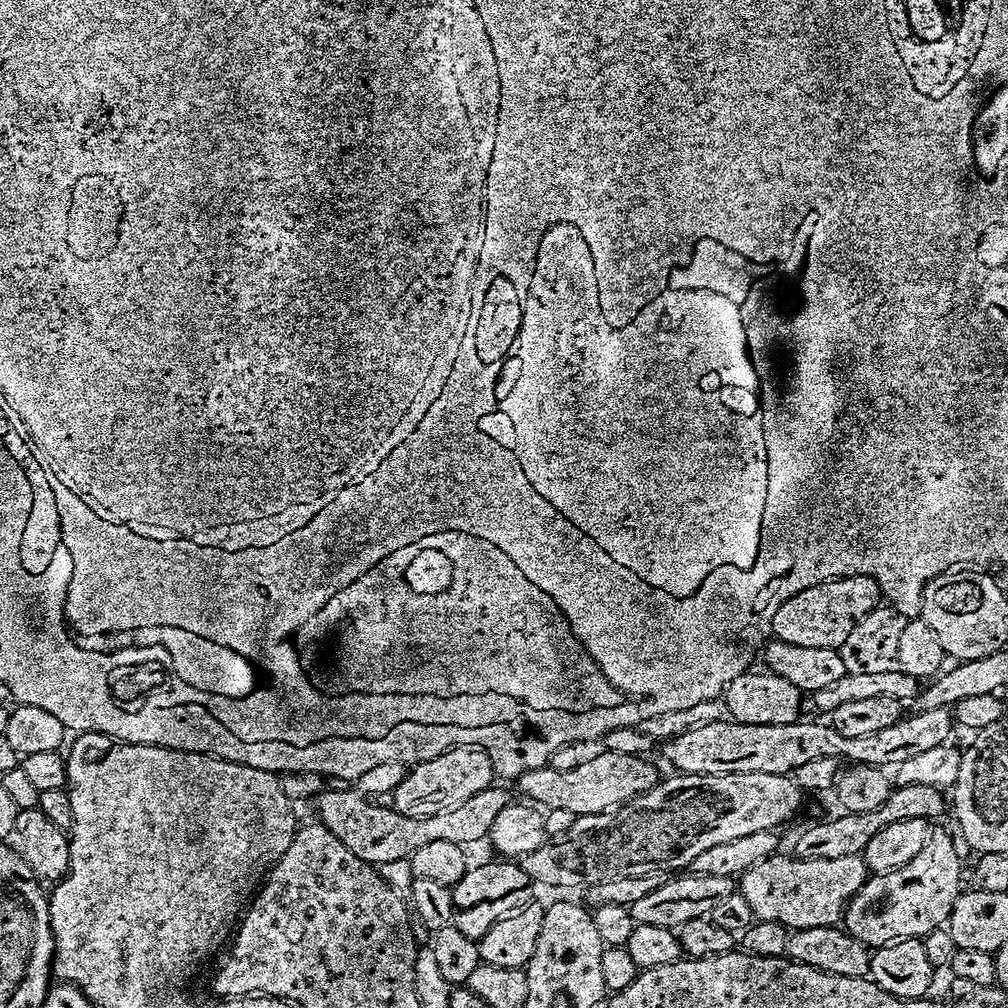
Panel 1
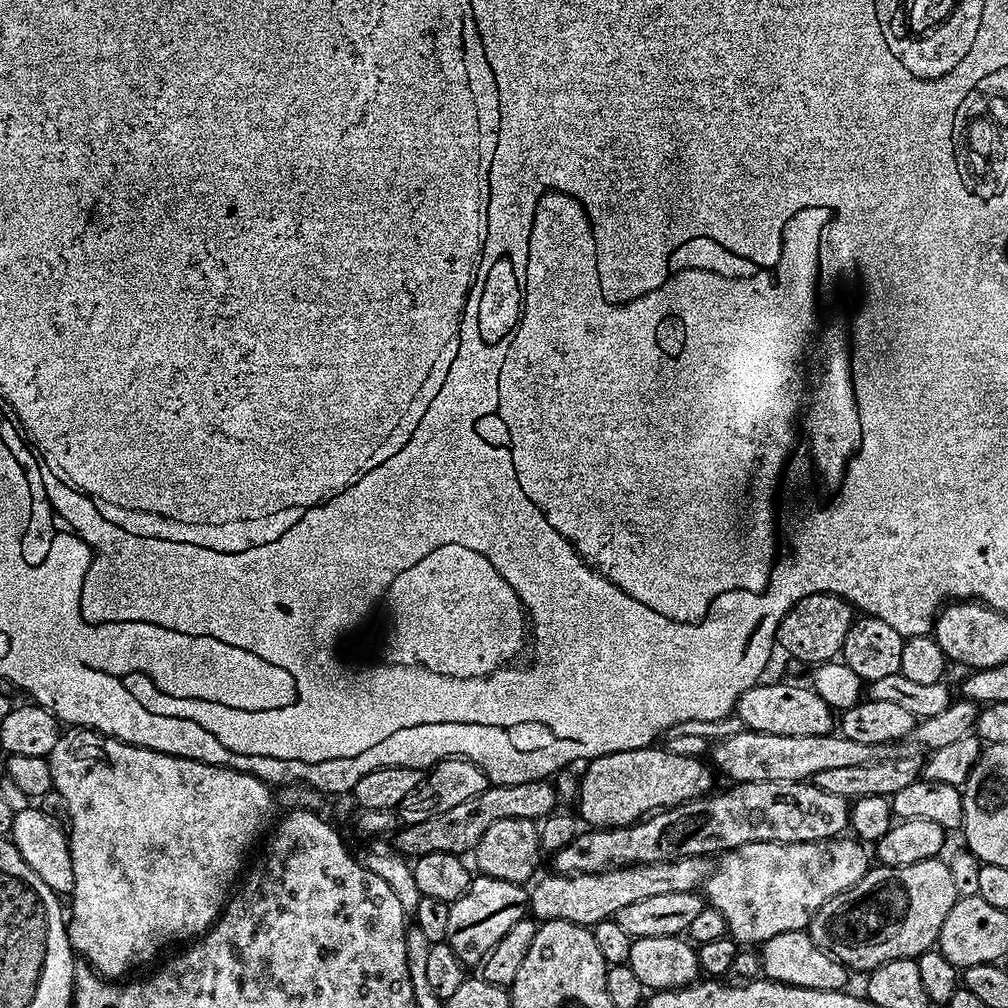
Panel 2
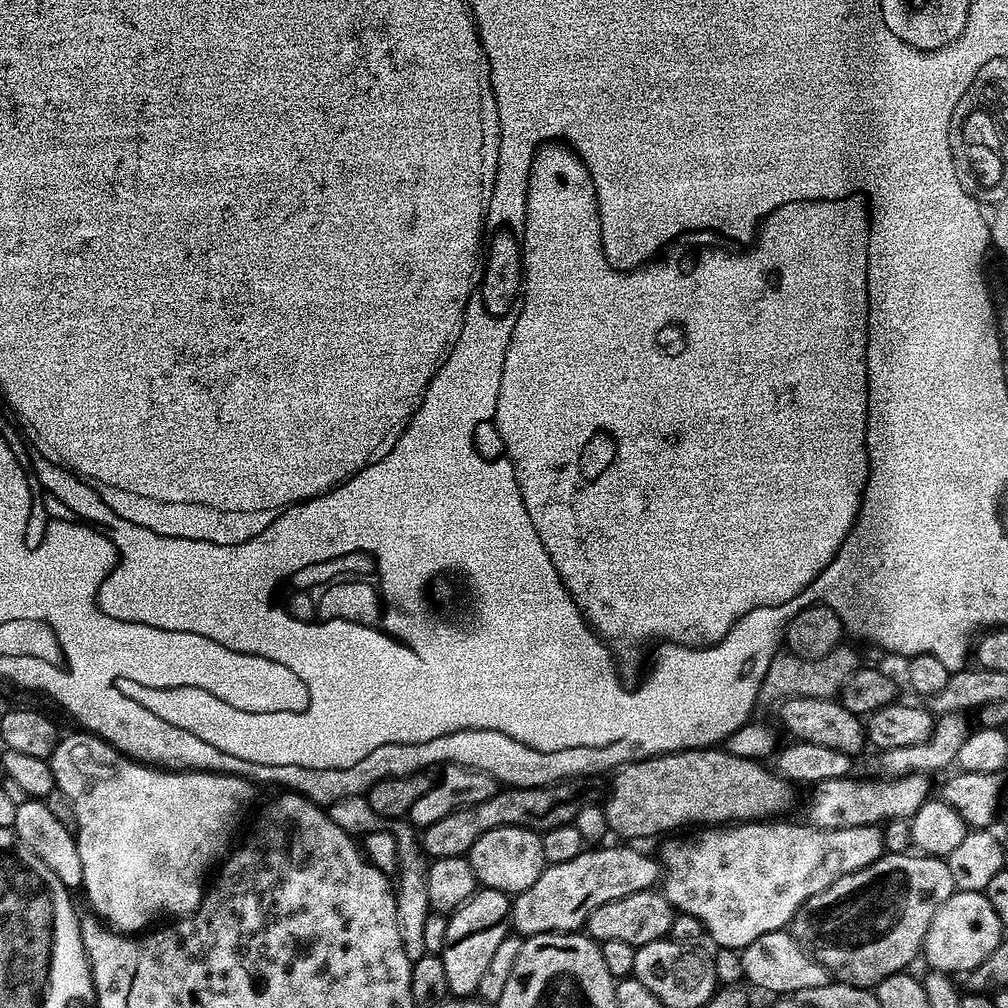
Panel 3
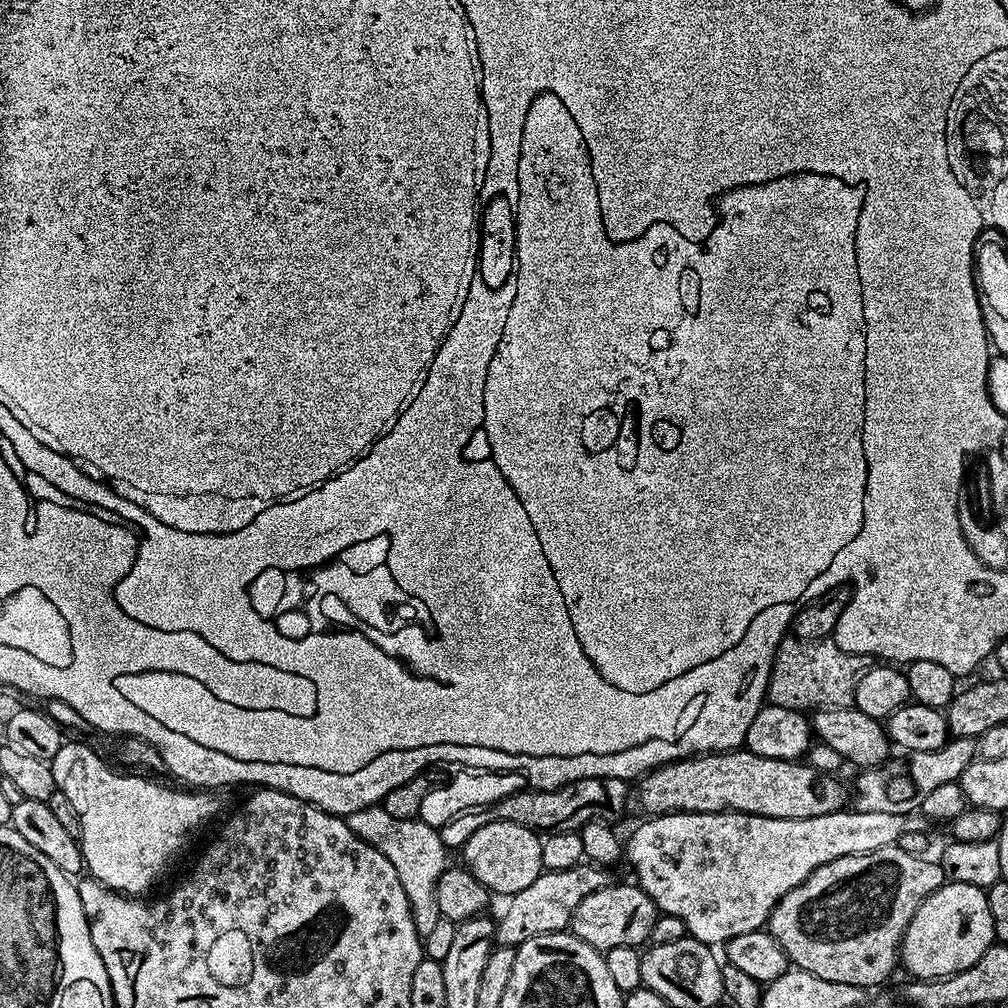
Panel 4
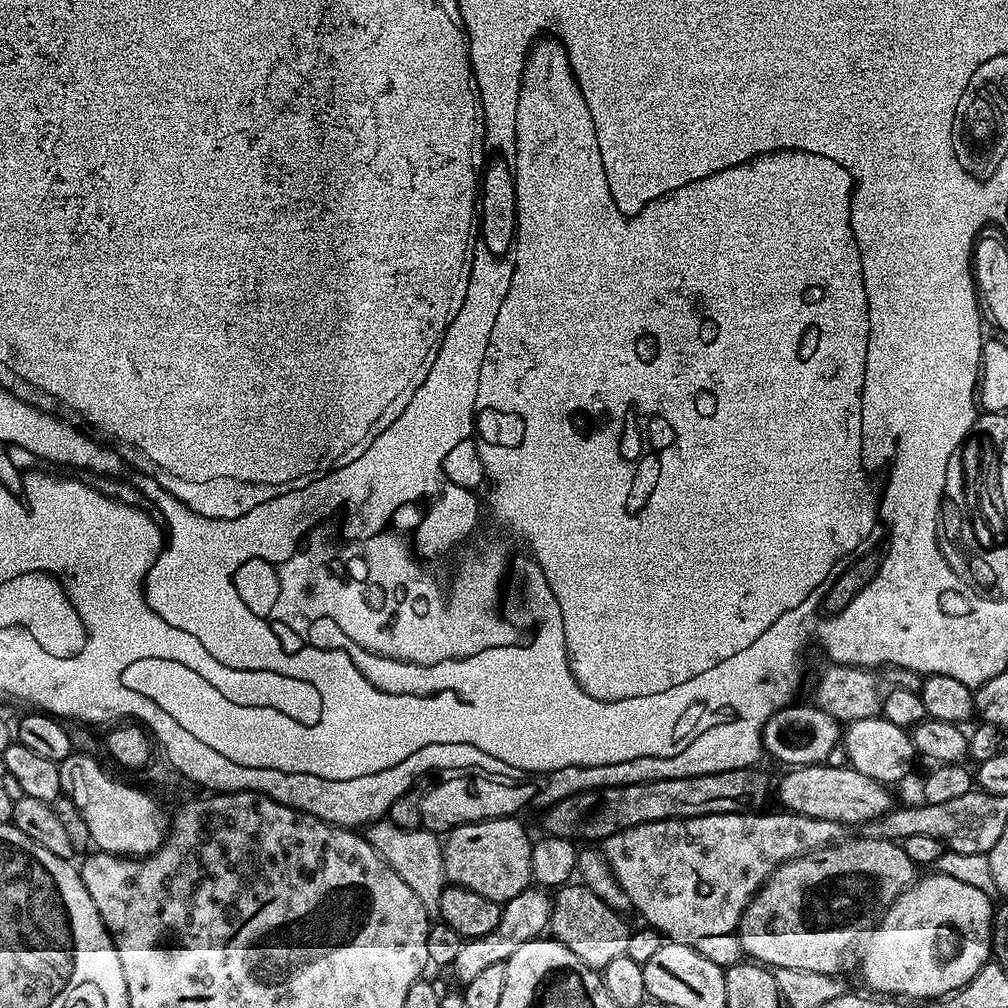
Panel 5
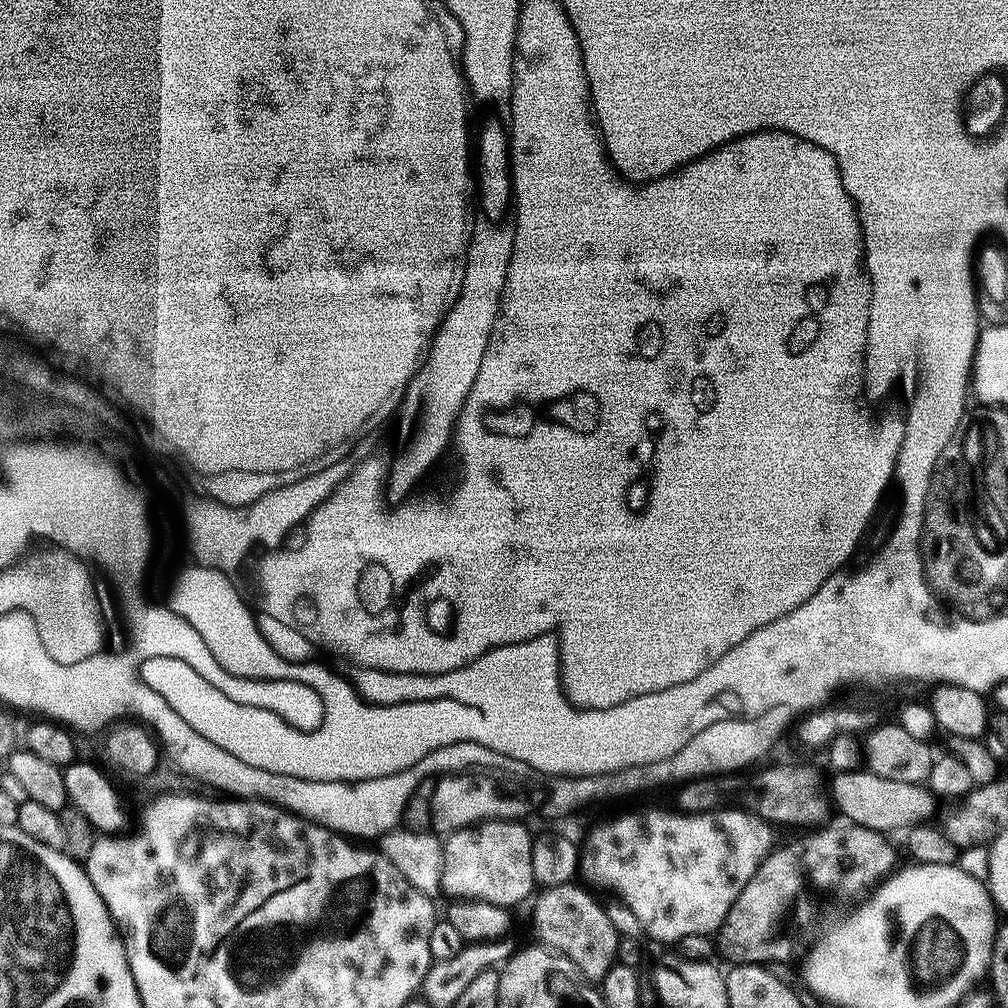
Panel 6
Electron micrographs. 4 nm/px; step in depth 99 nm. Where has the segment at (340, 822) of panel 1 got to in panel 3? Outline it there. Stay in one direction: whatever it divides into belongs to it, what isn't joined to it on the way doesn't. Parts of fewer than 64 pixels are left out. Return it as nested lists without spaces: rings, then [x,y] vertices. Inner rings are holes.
[[[565,778],[555,784],[543,784],[537,788],[501,787],[494,795],[477,804],[458,808],[422,832],[422,847],[432,858],[467,857],[482,834],[495,827],[526,827],[547,830],[562,827],[576,820],[584,804],[584,788],[576,778]]]

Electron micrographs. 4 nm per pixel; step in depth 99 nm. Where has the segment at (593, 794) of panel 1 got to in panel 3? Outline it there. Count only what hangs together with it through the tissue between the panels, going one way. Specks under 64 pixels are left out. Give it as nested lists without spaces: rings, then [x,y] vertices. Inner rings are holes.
[[[709,746],[706,748],[686,748],[684,749],[683,752],[666,752],[663,753],[659,756],[648,756],[644,760],[631,760],[629,764],[625,764],[617,769],[615,769],[614,775],[616,776],[612,780],[612,785],[609,786],[608,788],[608,801],[605,802],[604,804],[604,820],[606,823],[608,823],[608,828],[612,832],[617,832],[618,835],[620,836],[625,836],[626,839],[625,841],[628,842],[640,842],[636,840],[644,840],[647,838],[647,836],[660,836],[663,837],[665,834],[663,832],[668,832],[671,830],[671,828],[680,828],[683,826],[683,824],[704,824],[700,826],[720,826],[723,825],[725,822],[760,822],[763,821],[765,818],[776,818],[779,816],[776,816],[779,814],[779,812],[784,812],[787,810],[788,807],[791,806],[792,804],[792,791],[794,791],[793,785],[789,783],[789,781],[785,780],[783,776],[779,776],[778,773],[776,773],[771,767],[765,766],[763,768],[764,764],[761,763],[759,759],[757,760],[748,760],[746,757],[736,757],[734,754],[725,751],[723,747],[720,746]]]

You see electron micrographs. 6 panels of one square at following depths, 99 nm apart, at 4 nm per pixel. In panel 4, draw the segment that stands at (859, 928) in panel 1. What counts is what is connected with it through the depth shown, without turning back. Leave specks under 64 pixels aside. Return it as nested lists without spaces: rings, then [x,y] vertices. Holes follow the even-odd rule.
[[[898,846],[888,848],[888,918],[866,930],[858,930],[862,934],[824,934],[812,928],[812,916],[808,900],[812,900],[824,886],[834,884],[850,870],[860,870],[866,866],[866,860],[861,856],[844,856],[844,862],[830,862],[822,866],[806,878],[794,890],[788,892],[776,903],[776,908],[770,914],[766,925],[773,939],[782,946],[789,961],[795,967],[806,970],[818,978],[826,978],[826,982],[846,982],[846,986],[858,986],[868,990],[875,984],[880,984],[895,968],[900,960],[900,943],[904,940],[906,930],[920,909],[924,900],[929,899],[946,882],[944,872],[935,859],[924,856],[911,856]]]

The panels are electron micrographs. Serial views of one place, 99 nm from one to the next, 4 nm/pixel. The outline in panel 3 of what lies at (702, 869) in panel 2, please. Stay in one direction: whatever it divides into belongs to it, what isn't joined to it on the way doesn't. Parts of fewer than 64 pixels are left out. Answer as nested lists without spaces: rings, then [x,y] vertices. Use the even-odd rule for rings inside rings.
[[[624,846],[628,848],[592,848],[580,851],[576,857],[570,858],[566,862],[558,862],[557,864],[549,863],[545,867],[541,876],[529,889],[522,890],[514,896],[512,900],[512,914],[510,917],[510,928],[513,933],[519,934],[521,937],[537,936],[538,934],[546,934],[547,932],[580,932],[588,923],[588,918],[594,910],[598,910],[598,906],[602,906],[606,902],[614,902],[618,898],[626,898],[626,894],[638,894],[639,892],[647,892],[655,889],[662,880],[662,865],[655,855],[647,856],[644,852],[639,852],[639,847]]]

